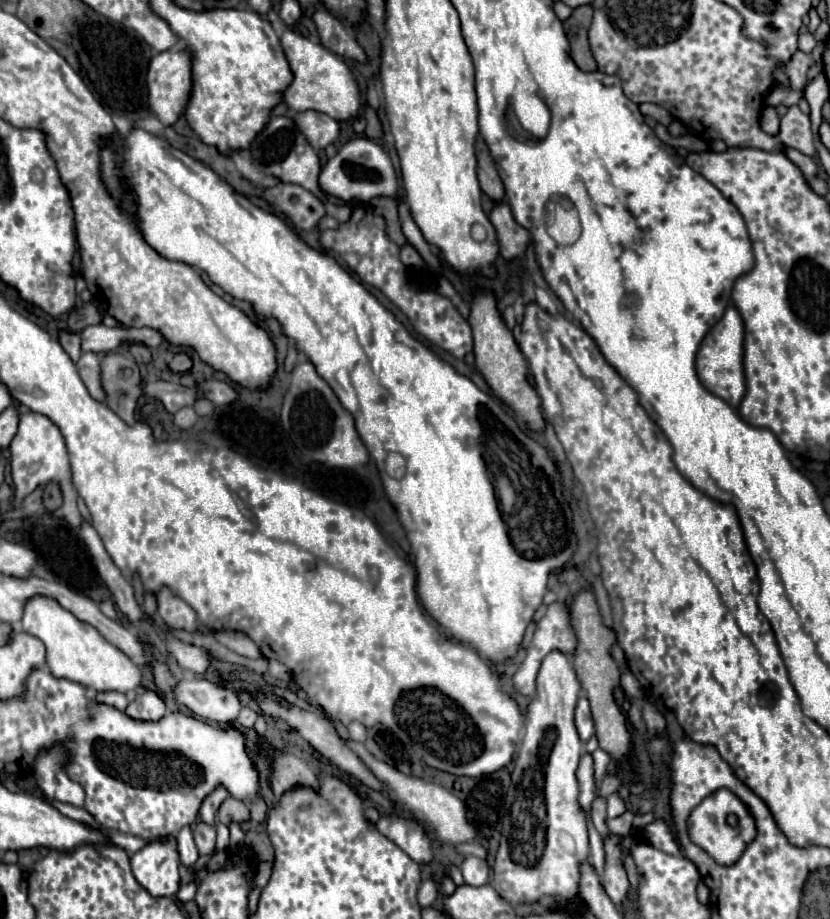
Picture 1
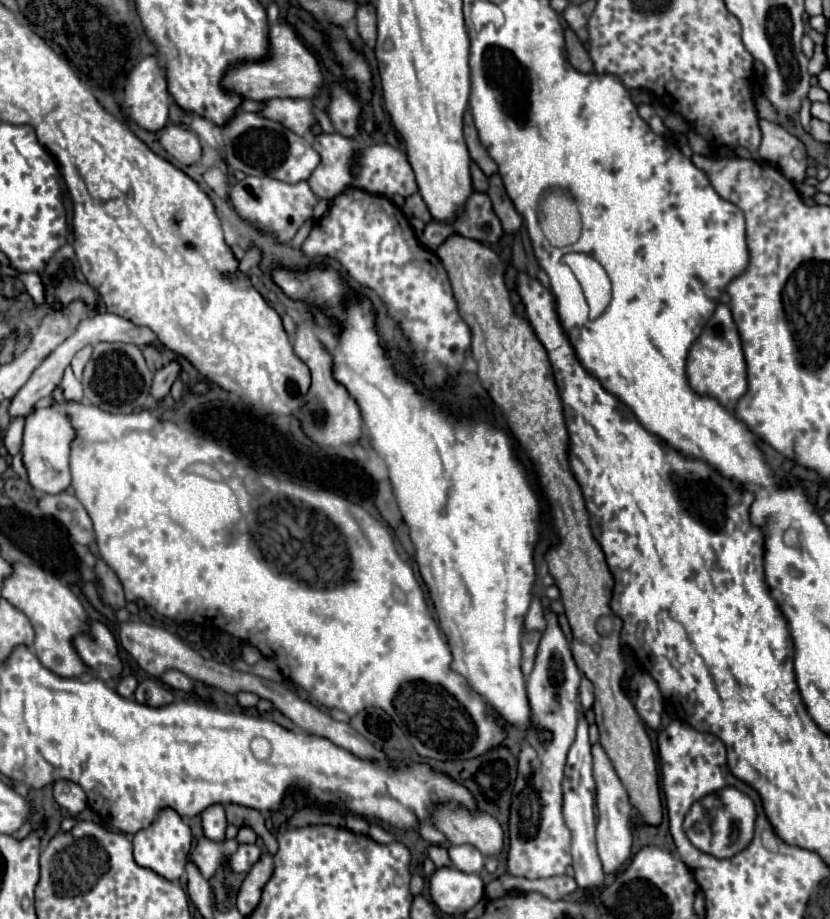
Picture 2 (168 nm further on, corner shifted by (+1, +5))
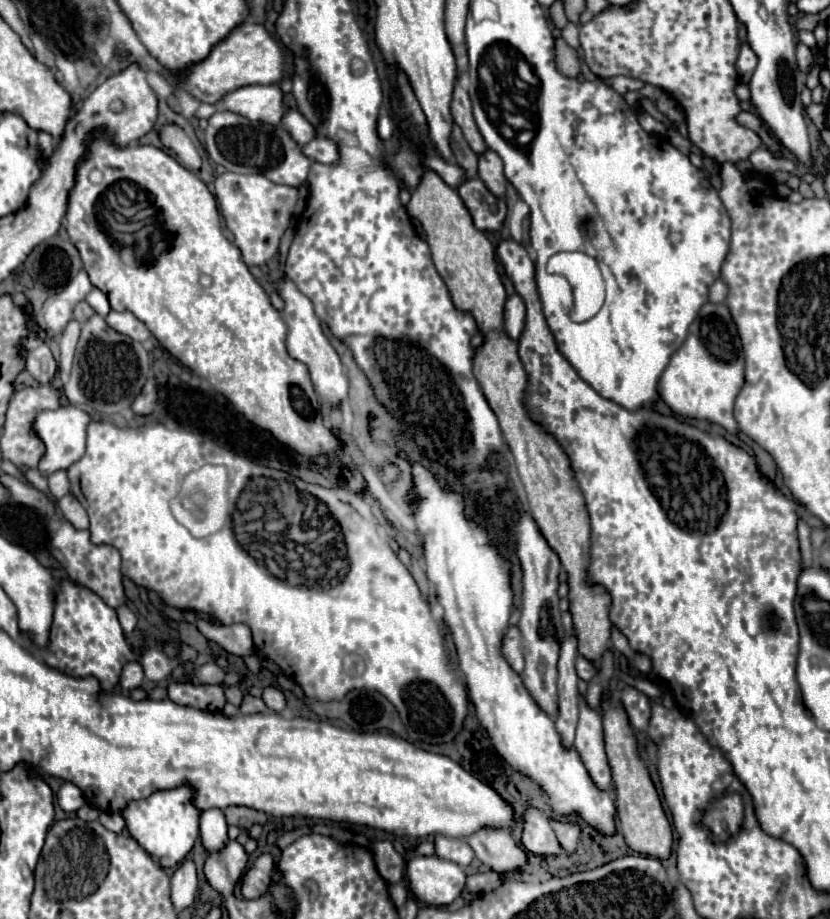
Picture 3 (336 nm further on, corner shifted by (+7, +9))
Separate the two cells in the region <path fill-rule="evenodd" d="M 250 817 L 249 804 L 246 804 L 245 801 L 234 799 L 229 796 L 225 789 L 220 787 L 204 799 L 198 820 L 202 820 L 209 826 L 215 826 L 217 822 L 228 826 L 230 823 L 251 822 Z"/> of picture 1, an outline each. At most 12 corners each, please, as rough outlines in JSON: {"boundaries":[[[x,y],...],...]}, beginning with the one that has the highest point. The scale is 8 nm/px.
{"boundaries":[[[222,787],[204,799],[198,820],[217,824],[217,813],[229,794]],[[228,796],[219,807],[217,822],[251,822],[250,806]]]}

